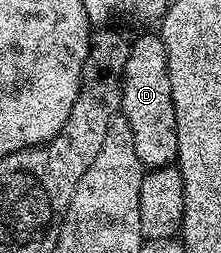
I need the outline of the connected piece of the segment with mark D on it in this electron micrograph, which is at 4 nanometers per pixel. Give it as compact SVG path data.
M160 35L141 36L130 43L125 74L121 78L121 112L131 126L131 134L135 134L135 154L139 154L142 165L164 168L176 161L175 106L171 102L165 43Z

